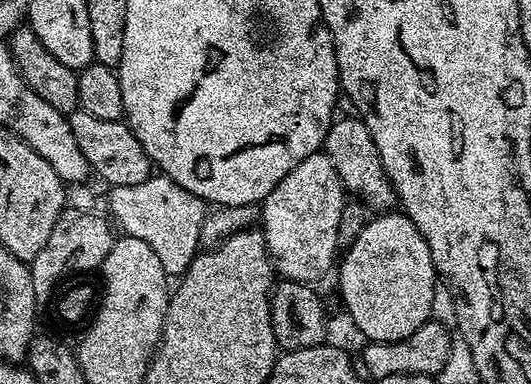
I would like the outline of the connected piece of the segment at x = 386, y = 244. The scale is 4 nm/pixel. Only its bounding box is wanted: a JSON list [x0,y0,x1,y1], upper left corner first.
[336,213,436,343]

